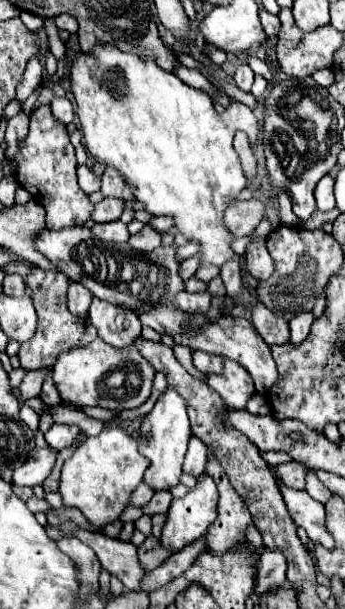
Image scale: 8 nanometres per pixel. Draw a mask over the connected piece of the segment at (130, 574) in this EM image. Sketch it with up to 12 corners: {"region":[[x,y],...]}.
{"region":[[87,530],[77,536],[127,590],[141,592],[147,570],[133,542]]}

